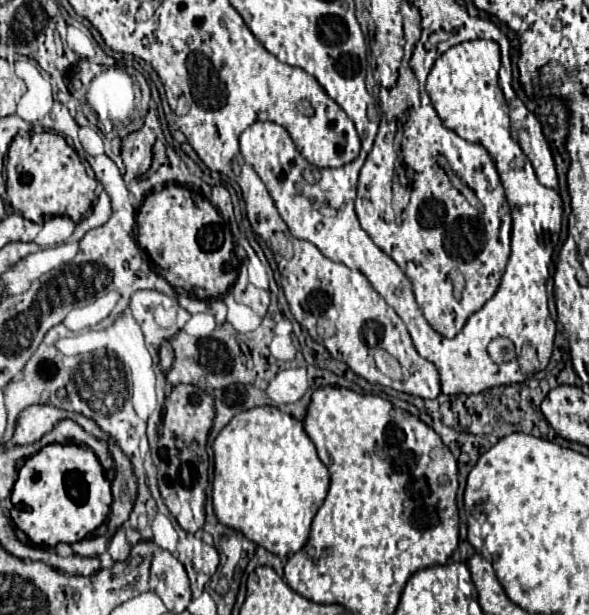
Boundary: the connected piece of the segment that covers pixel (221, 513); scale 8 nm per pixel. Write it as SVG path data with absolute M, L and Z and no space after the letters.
M258 406L246 410L230 420L230 424L214 440L214 482L212 482L212 504L218 520L242 532L248 540L266 548L276 556L292 556L302 550L310 524L326 500L330 488L328 468L320 462L312 440L308 438L300 420L280 412L274 406Z

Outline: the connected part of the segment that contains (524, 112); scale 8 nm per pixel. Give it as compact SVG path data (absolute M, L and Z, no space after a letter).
M494 26L494 42L500 46L502 50L502 70L500 70L500 88L506 96L508 108L510 108L510 120L512 120L512 136L520 140L522 152L526 152L526 156L530 158L530 162L534 164L536 176L540 178L540 184L546 184L548 188L558 188L558 178L556 178L556 168L554 168L554 158L552 158L552 150L550 150L550 142L542 132L542 124L538 122L538 118L534 116L534 112L530 112L526 108L526 104L518 98L514 86L512 86L512 62L510 62L510 42L506 38L506 34L502 34L496 26Z

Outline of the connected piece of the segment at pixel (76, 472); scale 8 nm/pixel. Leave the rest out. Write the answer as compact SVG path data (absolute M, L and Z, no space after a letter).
M48 444L44 446L36 456L28 458L24 468L18 474L18 480L12 488L12 520L14 524L38 546L42 548L54 548L60 542L74 544L84 540L88 534L92 534L108 516L110 504L112 504L112 494L110 494L110 482L104 476L104 470L90 452L90 448L76 446L76 444Z

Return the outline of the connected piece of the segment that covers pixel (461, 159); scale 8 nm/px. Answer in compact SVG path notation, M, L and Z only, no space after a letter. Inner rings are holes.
M456 34L430 50L419 41L410 59L419 82L420 105L419 118L418 115L412 115L415 107L406 111L404 139L399 152L404 167L411 167L416 178L412 200L404 212L402 224L398 226L392 220L390 176L394 170L394 132L388 132L390 124L386 120L380 122L372 152L360 171L356 196L356 214L362 228L372 242L382 248L410 278L424 318L438 334L446 338L454 338L464 328L466 318L480 310L498 290L510 258L512 232L512 216L506 206L506 198L500 196L500 184L494 182L490 168L484 168L486 164L484 156L478 152L478 144L470 144L456 132L444 127L425 89L436 59L457 45L454 36ZM450 268L458 268L466 278L466 288L460 300L456 300L452 294L452 282L448 278Z

